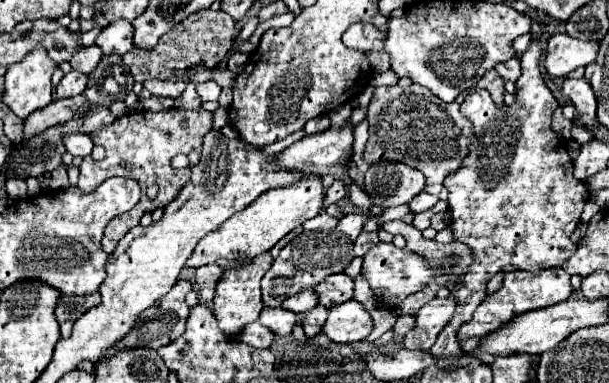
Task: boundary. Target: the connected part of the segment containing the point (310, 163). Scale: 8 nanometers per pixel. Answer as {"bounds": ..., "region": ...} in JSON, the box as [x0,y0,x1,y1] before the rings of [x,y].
{"bounds":[276,121,372,209],"region":[[[350,121],[342,127],[330,127],[326,131],[320,131],[320,133],[314,133],[314,135],[306,135],[304,139],[296,141],[292,147],[284,149],[282,153],[276,155],[276,163],[280,167],[286,167],[286,169],[294,169],[294,171],[302,171],[304,175],[334,175],[334,179],[340,179],[346,189],[348,189],[348,195],[354,197],[354,205],[362,207],[362,209],[368,209],[372,207],[370,205],[370,199],[366,197],[366,193],[354,185],[354,181],[350,179],[348,175],[348,161],[352,157],[352,145],[354,145],[354,127],[356,125],[350,125]]]}

